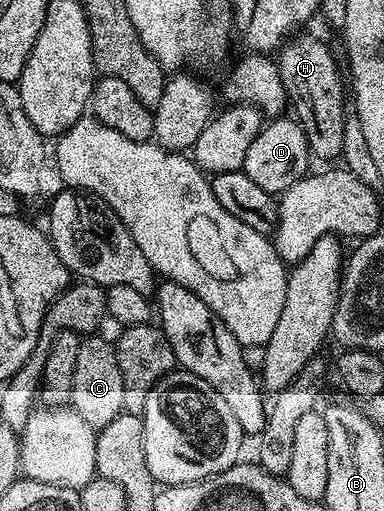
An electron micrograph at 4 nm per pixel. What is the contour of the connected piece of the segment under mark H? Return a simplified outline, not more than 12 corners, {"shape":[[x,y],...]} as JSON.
{"shape":[[308,34],[278,51],[313,159],[344,153],[336,60]]}

